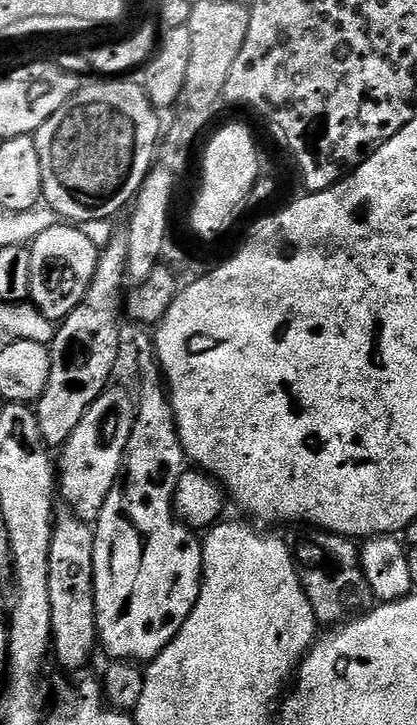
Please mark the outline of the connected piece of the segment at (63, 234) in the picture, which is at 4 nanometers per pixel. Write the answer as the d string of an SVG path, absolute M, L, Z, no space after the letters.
M68 222L56 223L30 244L30 297L31 303L46 319L63 322L86 298L94 270L98 270L101 249L90 242L80 226Z

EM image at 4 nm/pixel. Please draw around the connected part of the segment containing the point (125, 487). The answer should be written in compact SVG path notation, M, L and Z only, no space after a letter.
M140 336L136 340L136 364L140 367L140 396L138 392L138 407L136 421L130 434L130 442L124 451L124 466L120 469L120 479L106 494L106 502L100 511L100 517L94 522L94 594L96 595L96 631L102 648L109 652L112 660L131 660L133 662L151 662L156 655L182 630L186 618L194 610L200 593L200 581L204 579L204 546L201 537L179 519L173 509L172 499L178 486L178 478L186 471L184 448L180 444L180 435L176 432L176 419L172 413L170 393L166 387L164 374L160 370L160 362L156 359L154 344L151 339Z

